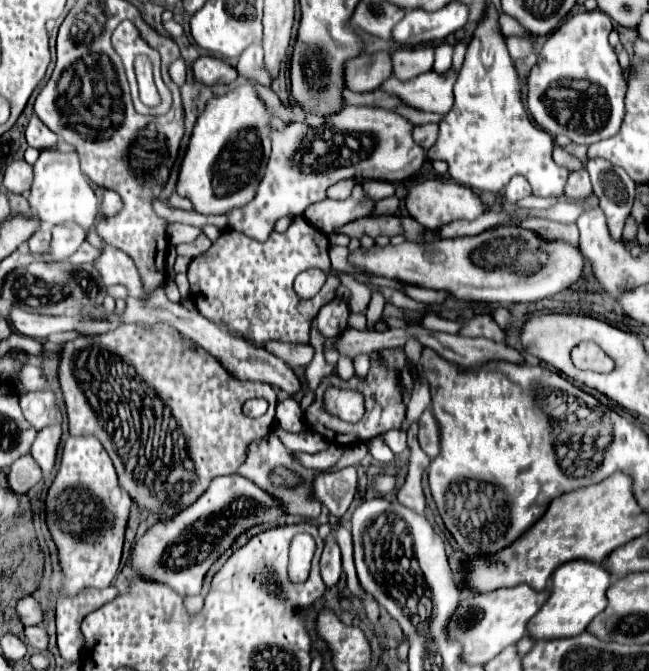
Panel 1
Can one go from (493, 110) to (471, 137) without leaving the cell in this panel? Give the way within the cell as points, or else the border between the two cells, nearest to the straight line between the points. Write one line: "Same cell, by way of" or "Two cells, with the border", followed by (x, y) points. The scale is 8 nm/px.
Same cell, by way of (480, 131)

